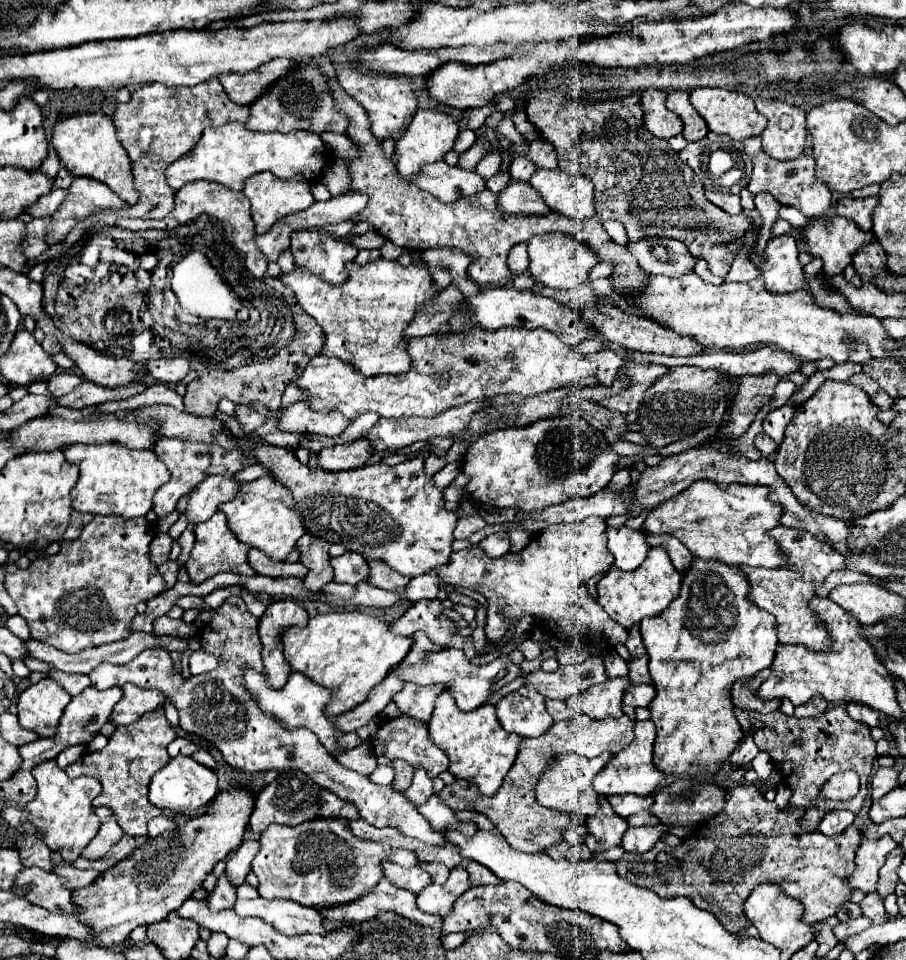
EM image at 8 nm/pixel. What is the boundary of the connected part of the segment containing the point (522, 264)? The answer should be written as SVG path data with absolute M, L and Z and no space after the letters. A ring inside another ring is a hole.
M520 244L520 246L514 246L510 250L510 256L508 256L508 268L514 272L514 274L524 274L528 270L528 250L526 250L526 244Z

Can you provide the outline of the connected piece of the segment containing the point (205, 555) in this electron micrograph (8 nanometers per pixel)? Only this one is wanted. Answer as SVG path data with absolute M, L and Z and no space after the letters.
M220 510L210 520L202 522L202 524L196 524L194 534L196 534L196 544L190 552L190 558L188 558L186 566L184 566L192 582L202 582L202 580L206 580L214 574L220 574L220 572L234 572L234 574L244 574L244 576L254 574L254 570L248 566L248 558L246 558L250 546L236 540L234 532L228 528L226 516Z

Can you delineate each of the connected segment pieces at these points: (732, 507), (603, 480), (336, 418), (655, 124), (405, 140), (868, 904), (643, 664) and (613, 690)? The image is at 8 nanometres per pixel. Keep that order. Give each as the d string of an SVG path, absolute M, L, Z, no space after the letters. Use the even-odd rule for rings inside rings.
M698 480L698 484L692 484L686 488L686 492L680 492L672 496L670 500L662 502L652 510L652 514L644 522L644 530L652 534L672 534L676 536L694 556L710 560L718 558L726 564L734 566L764 566L764 568L786 568L790 564L784 550L778 546L774 538L770 538L770 530L780 526L784 510L778 502L770 500L770 488L766 486L752 486L752 484L714 484L708 480Z
M566 416L546 418L530 424L530 428L504 428L494 430L474 444L468 446L462 472L470 476L466 492L472 500L492 504L498 508L520 508L520 510L542 510L552 504L566 502L570 498L588 498L608 486L616 474L620 456L610 448L604 434L594 430L586 420L572 420Z
M304 400L290 404L288 408L284 408L284 412L280 416L282 430L306 432L306 434L330 436L330 438L340 436L350 424L352 424L352 420L346 418L342 412L338 412L338 410L316 412Z
M648 88L642 92L646 130L660 138L672 138L674 134L682 132L682 120L678 114L666 108L666 98L668 98L666 90Z
M420 108L408 130L404 132L404 136L396 142L396 154L398 154L398 172L402 176L410 176L414 172L418 172L418 168L422 168L422 164L428 162L438 162L444 158L446 152L450 152L454 148L454 140L460 132L458 126L458 118L454 118L452 114L446 112L438 112L434 108Z
M876 892L868 894L868 896L860 902L860 908L862 908L862 914L868 916L874 924L882 924L882 922L886 922L886 920L890 918L888 912L886 912L886 908L884 908L884 904L882 904L882 898L880 898Z
M648 656L632 658L628 662L628 666L632 668L632 682L634 684L652 684L652 680L648 676Z
M630 676L608 678L606 682L580 692L566 700L576 712L588 714L590 718L602 718L606 714L620 718L622 716L622 694L630 686Z

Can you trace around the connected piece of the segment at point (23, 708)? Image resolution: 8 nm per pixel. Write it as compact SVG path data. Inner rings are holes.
M50 678L28 686L18 698L20 726L36 732L40 738L52 738L70 700L72 696Z

